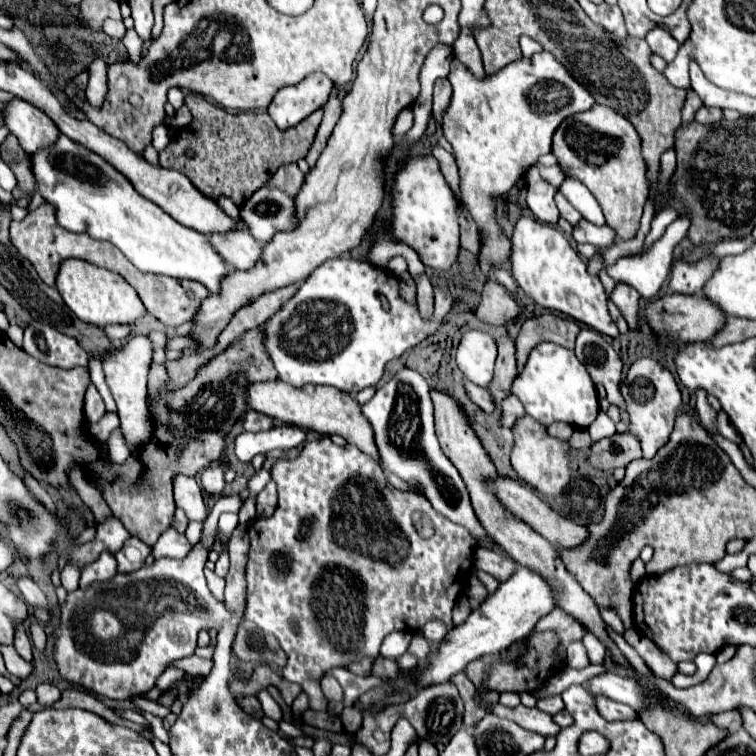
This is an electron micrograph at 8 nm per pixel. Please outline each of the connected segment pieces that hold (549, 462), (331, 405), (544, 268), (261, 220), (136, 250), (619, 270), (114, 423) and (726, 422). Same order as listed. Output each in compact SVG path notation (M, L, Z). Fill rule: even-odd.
M522 417L516 425L514 425L514 449L512 449L512 467L516 469L516 473L520 475L522 481L526 481L530 487L534 487L540 495L544 497L558 497L568 481L570 481L570 467L568 467L568 457L566 457L566 449L562 447L562 443L554 437L550 437L546 433L546 427L532 421L532 417Z
M268 381L268 383L256 383L252 385L252 389L248 389L248 403L250 409L266 413L282 423L312 429L322 435L338 433L348 443L354 443L360 451L364 451L366 455L370 455L374 461L380 463L380 455L374 441L374 429L364 417L360 403L350 393L332 389L328 385L306 385L304 389L292 389L292 385L284 381Z
M520 217L512 231L512 277L520 289L540 307L568 313L572 319L608 335L618 337L620 331L608 313L608 295L598 277L588 273L588 265L570 247L564 233L554 225L534 217Z
M258 189L240 205L240 217L248 227L248 233L256 241L266 243L272 239L272 233L296 225L294 199L278 189Z
M60 133L52 145L30 153L30 167L36 179L36 191L46 203L54 205L56 221L64 229L88 233L92 239L112 243L142 273L194 279L212 293L220 289L220 279L228 269L222 257L208 245L208 237L180 225L156 203L140 197L132 183L100 155Z
M686 217L676 219L676 221L666 229L666 233L662 235L662 239L656 241L656 243L650 247L650 251L648 251L646 255L642 255L642 257L638 255L638 257L622 257L622 259L618 259L612 267L606 267L606 269L608 269L608 275L610 275L614 281L622 281L622 283L632 285L632 287L634 287L642 297L646 297L646 299L654 297L654 295L660 291L660 287L662 287L662 283L666 281L666 277L668 277L668 271L670 271L670 265L672 265L672 251L674 251L674 247L686 237L688 225L690 225L690 221L688 221Z
M108 411L108 413L104 413L104 417L98 421L98 423L94 423L94 425L90 425L90 433L98 439L98 441L106 441L108 437L110 437L110 433L116 429L120 425L120 421L118 421L118 415L112 411Z
M720 411L718 413L718 431L722 433L722 437L726 437L726 439L730 439L732 443L742 443L742 437L740 437L740 433L734 429L734 425L730 423L730 419L728 419L728 415L724 413L724 411Z

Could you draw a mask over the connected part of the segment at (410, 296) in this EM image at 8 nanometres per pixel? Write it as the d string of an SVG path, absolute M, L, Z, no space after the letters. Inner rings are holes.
M402 273L402 275L398 277L398 281L400 281L400 295L402 295L402 299L404 299L406 303L416 305L416 283L414 283L414 279L410 277L410 273Z

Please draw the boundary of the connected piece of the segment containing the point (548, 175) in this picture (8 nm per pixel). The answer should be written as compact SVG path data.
M554 165L554 167L540 167L540 175L546 181L550 181L552 185L558 185L558 187L564 181L564 173L560 173L560 167L558 165Z

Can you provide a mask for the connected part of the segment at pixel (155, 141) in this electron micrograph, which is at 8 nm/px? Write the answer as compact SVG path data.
M160 125L160 127L156 127L154 131L152 131L152 147L160 153L160 149L164 149L166 145L168 145L168 129L164 127L164 125Z

